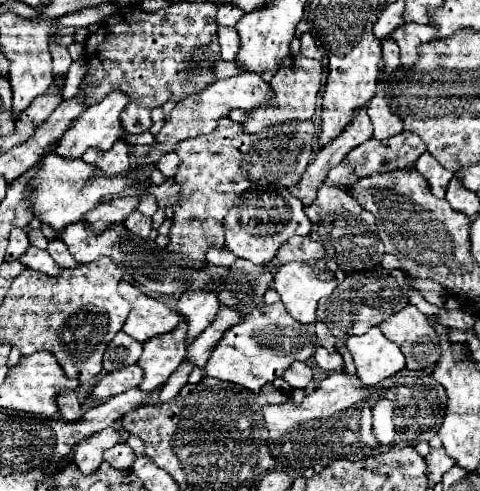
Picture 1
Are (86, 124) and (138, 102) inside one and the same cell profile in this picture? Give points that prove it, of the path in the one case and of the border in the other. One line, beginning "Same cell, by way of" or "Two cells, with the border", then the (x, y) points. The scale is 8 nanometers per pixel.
Two cells, with the border (86, 107), (101, 102), (109, 93), (115, 91), (125, 92), (125, 95), (128, 97), (128, 105), (125, 107), (124, 112), (120, 114), (124, 132)

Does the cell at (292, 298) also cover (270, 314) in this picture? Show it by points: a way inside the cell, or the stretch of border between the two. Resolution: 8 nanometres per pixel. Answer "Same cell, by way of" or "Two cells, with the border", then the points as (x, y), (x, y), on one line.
Two cells, with the border (281, 302), (285, 306), (285, 309), (289, 312), (289, 315), (293, 317), (294, 320), (297, 320), (299, 321), (299, 323), (302, 324), (314, 324)

